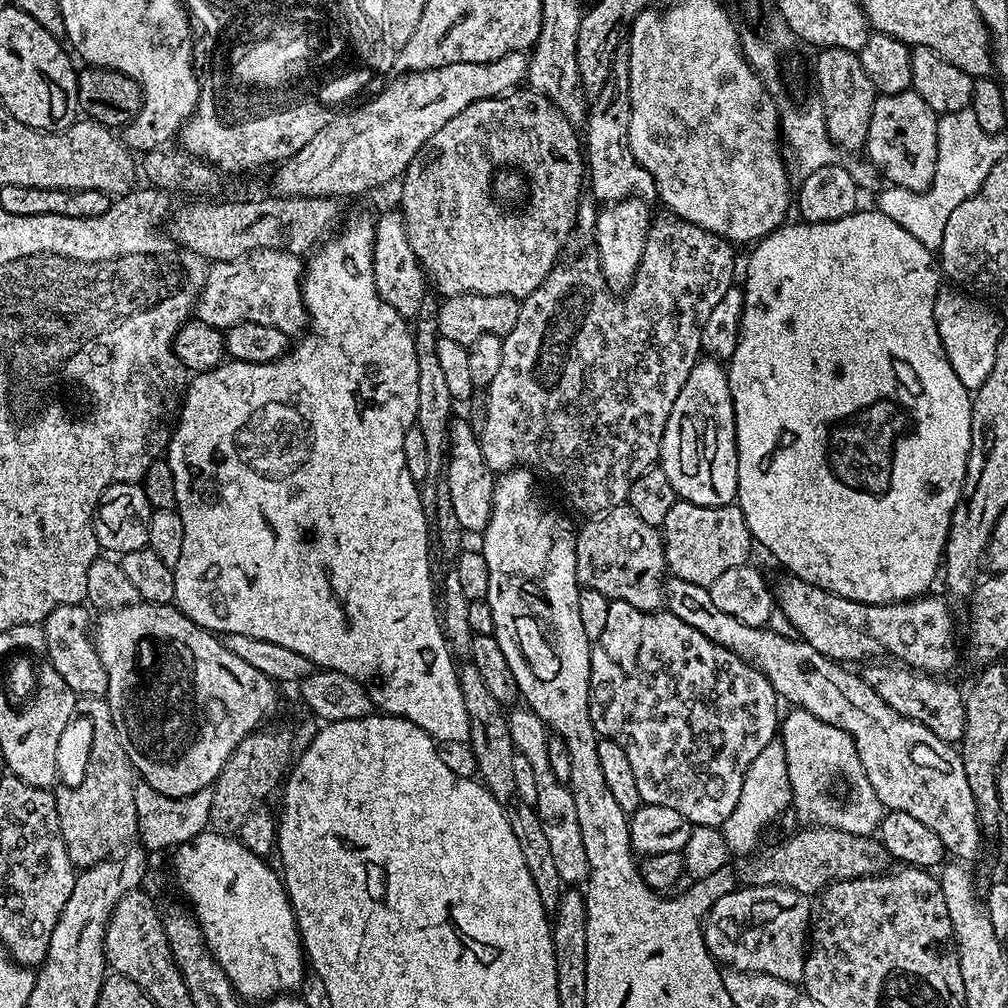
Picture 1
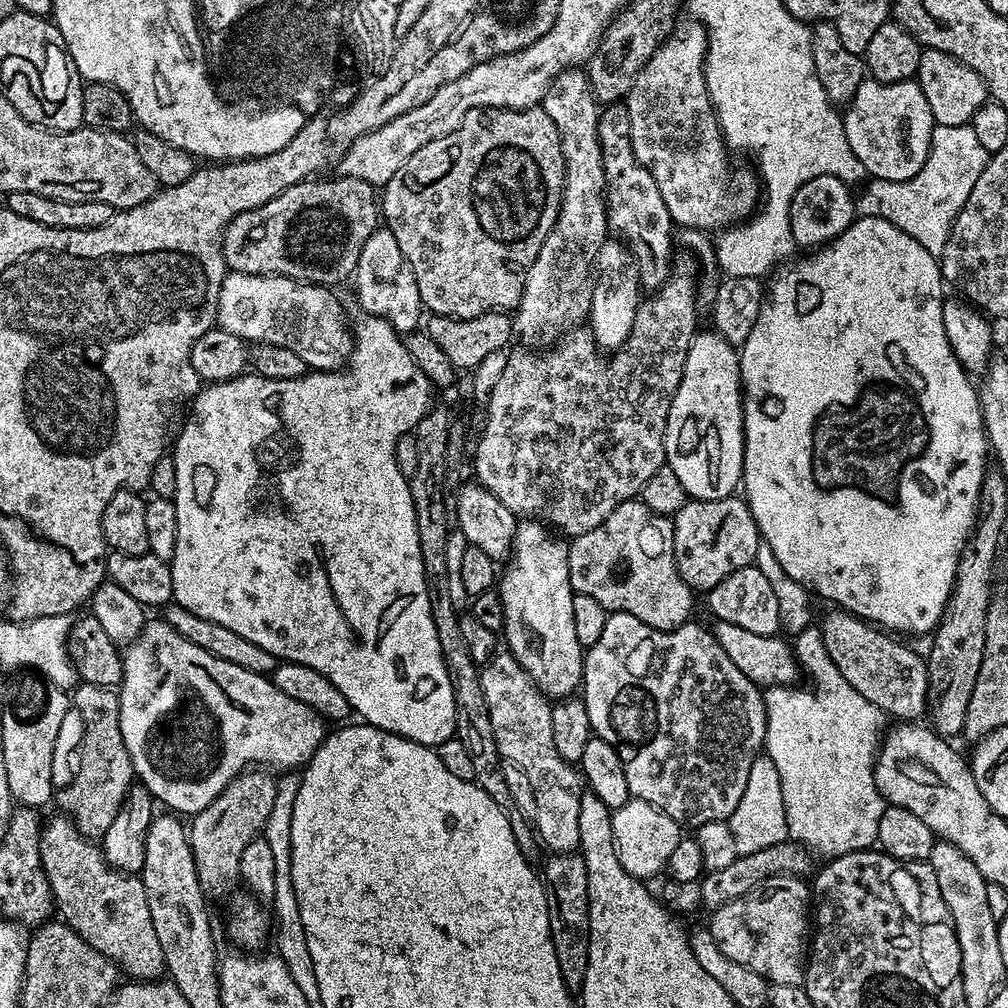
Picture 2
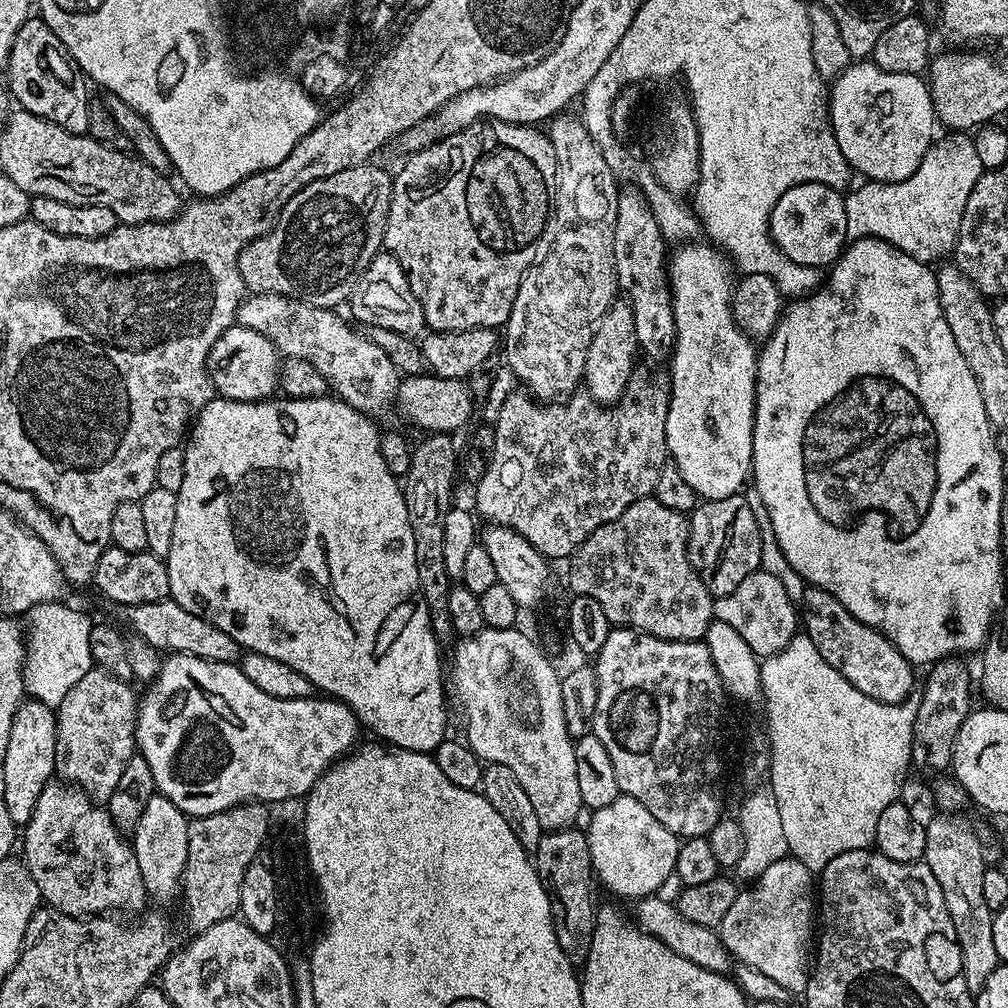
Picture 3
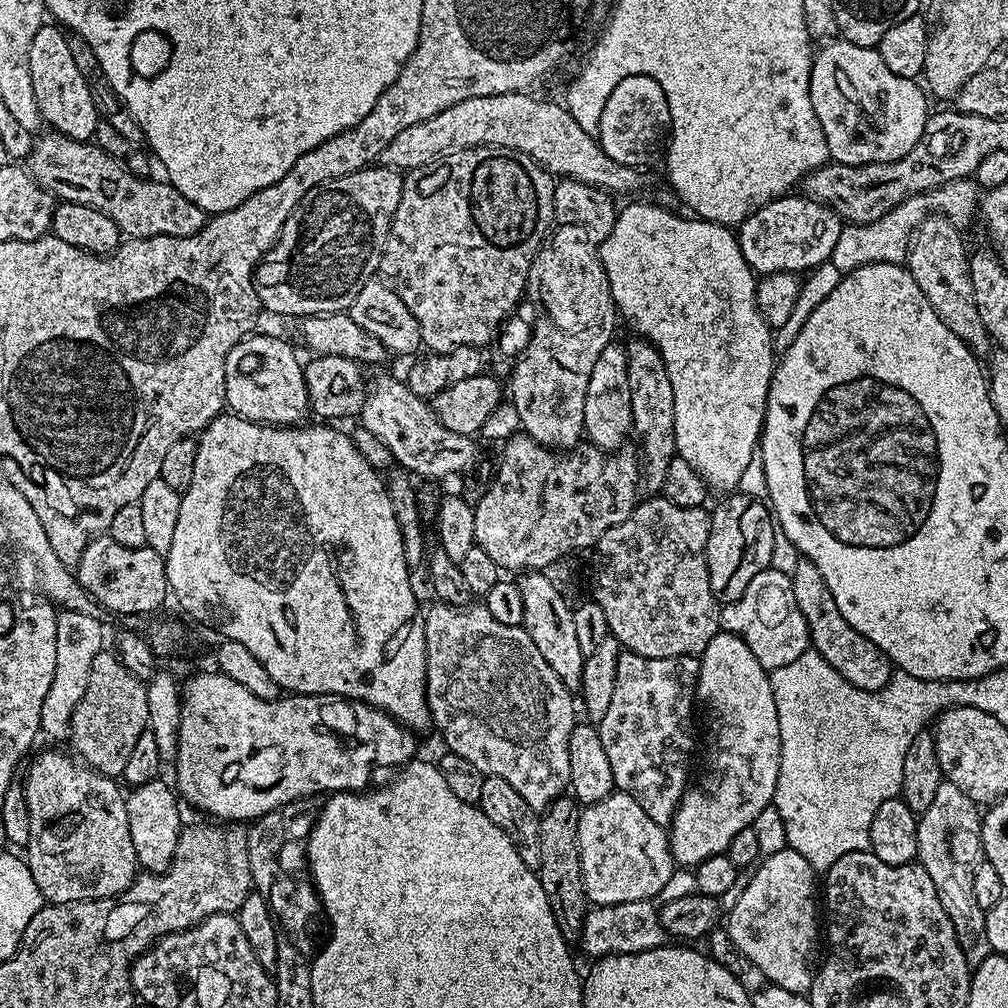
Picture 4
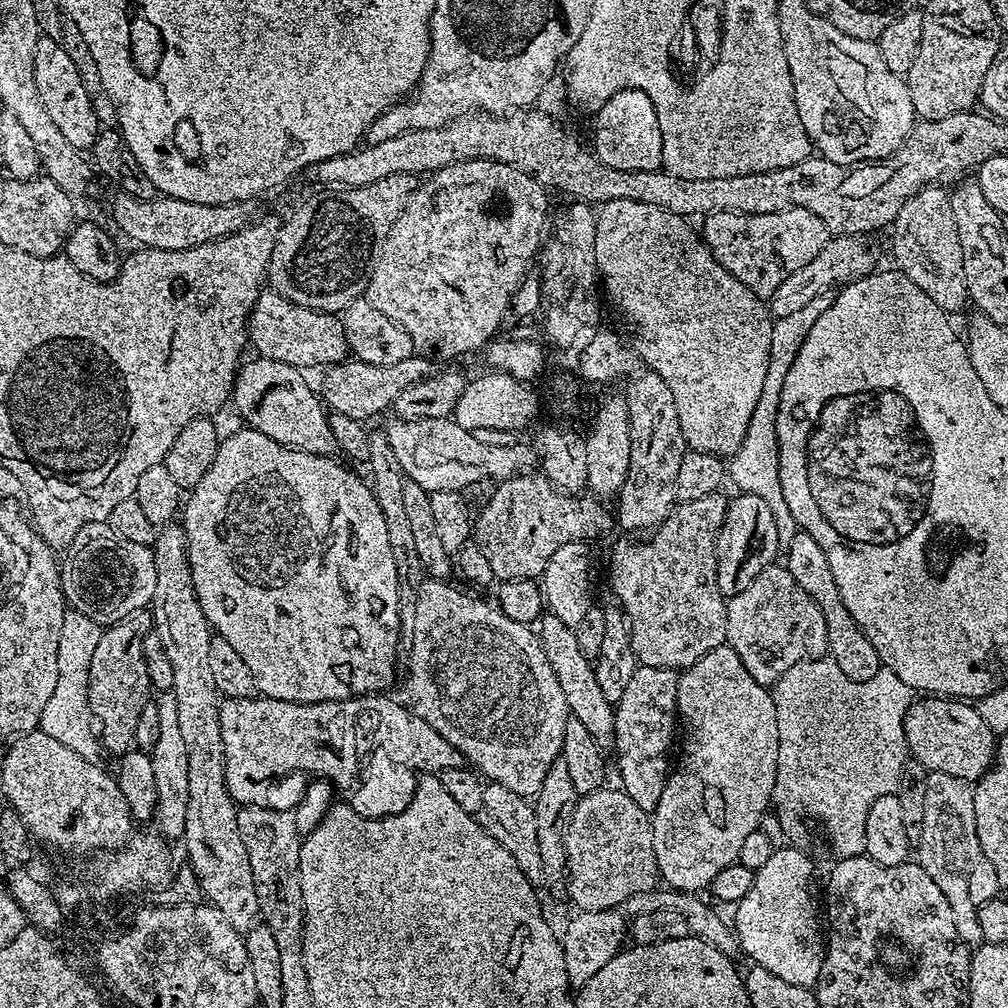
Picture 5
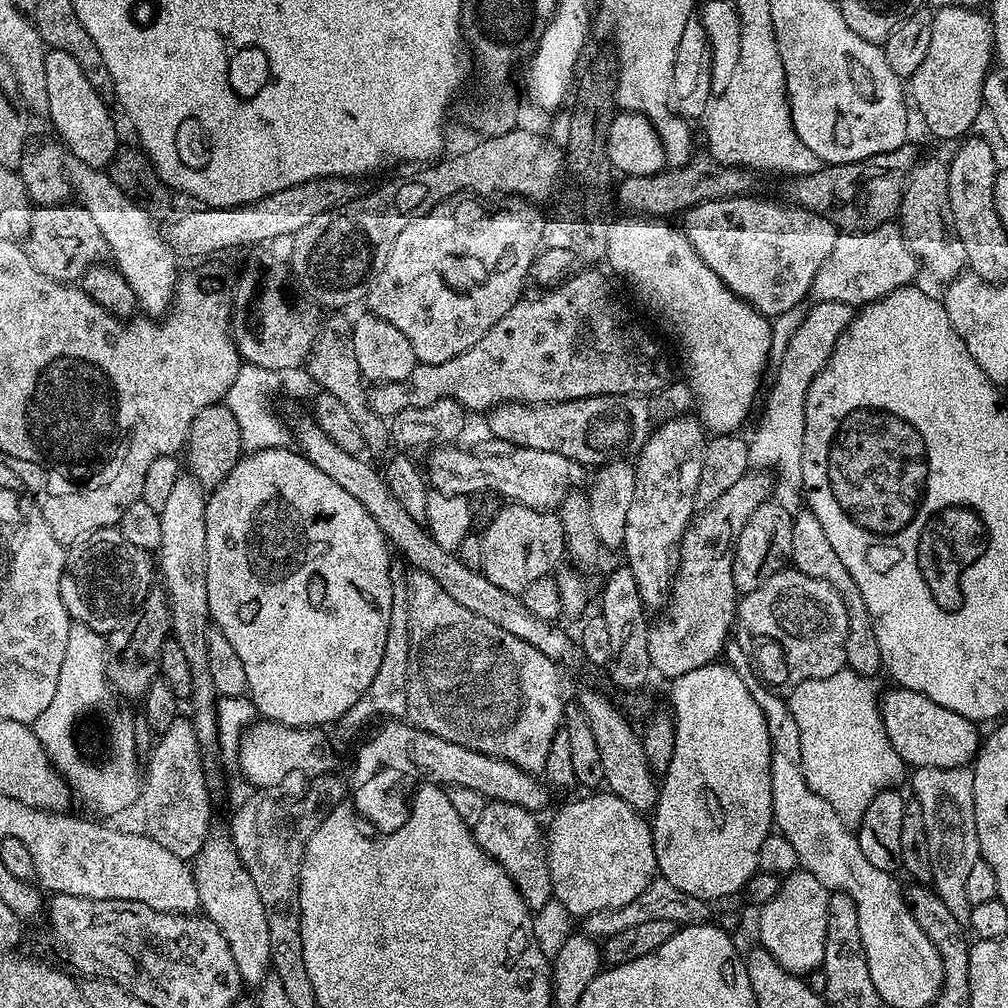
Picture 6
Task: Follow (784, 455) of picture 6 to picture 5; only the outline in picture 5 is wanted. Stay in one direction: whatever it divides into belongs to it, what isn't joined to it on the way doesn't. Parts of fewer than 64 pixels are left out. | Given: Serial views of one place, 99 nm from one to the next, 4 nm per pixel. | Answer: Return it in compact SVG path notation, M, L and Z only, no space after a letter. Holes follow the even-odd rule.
M832 292L818 294L809 305L802 307L797 313L779 317L772 327L770 361L767 363L766 379L762 382L761 397L758 406L750 418L746 437L742 446L731 457L728 464L729 481L737 487L739 493L752 493L762 498L770 510L774 511L775 525L778 526L778 538L781 547L786 548L793 541L797 532L796 523L790 508L786 506L785 496L781 493L780 451L777 444L777 414L781 404L781 394L785 386L786 376L795 363L799 352L807 340L810 330L820 320L822 314L829 309L834 299Z

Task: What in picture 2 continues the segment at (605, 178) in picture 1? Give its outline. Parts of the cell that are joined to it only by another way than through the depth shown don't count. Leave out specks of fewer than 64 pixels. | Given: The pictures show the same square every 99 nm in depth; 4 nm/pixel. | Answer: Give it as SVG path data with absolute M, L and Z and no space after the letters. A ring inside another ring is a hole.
M617 102L601 107L598 142L602 146L602 170L606 174L608 227L623 241L636 263L641 289L661 288L673 271L674 225L670 210L666 210L666 202L662 202L662 194L658 194L658 182L654 182L650 170L646 170L634 154L627 103Z

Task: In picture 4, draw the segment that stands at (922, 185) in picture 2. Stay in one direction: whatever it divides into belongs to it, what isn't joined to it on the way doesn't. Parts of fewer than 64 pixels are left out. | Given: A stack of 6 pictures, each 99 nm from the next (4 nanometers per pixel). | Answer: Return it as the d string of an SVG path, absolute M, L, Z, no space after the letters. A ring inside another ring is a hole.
M975 179L951 180L928 192L920 192L903 200L894 210L869 224L845 223L838 234L838 242L832 251L831 262L842 273L854 271L863 264L904 264L908 259L908 247L916 235L916 228L930 215L939 214L956 228L967 229L972 216L977 215L982 192Z

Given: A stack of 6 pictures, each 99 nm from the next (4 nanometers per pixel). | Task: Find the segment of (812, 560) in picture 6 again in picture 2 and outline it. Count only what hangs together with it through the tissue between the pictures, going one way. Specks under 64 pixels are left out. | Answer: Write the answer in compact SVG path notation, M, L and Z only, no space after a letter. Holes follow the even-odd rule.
M833 607L831 611L825 614L824 621L819 621L818 627L826 654L830 654L830 662L838 666L838 674L842 674L842 678L846 678L846 682L850 682L850 686L854 686L854 690L866 698L866 702L874 702L874 706L878 706L889 717L897 716L895 719L900 722L919 721L928 711L928 666L925 657L899 644L895 635L845 612L843 608Z

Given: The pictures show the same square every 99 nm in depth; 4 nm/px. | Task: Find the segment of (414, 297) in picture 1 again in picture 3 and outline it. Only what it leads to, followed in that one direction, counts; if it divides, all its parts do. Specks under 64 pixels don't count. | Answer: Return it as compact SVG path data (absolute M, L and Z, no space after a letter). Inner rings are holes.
M386 250L377 252L376 257L366 266L360 276L355 290L350 297L352 312L364 323L364 326L382 326L386 330L394 330L403 336L419 337L425 331L424 315L418 298L414 298L414 290L410 290L410 282L406 282L406 274L402 266Z

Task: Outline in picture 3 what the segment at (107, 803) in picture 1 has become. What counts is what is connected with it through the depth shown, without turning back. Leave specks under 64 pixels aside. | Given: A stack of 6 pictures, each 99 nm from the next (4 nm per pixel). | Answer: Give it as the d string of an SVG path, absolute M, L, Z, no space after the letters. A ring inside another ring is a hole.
M92 667L82 674L82 679L70 689L70 694L62 698L56 717L56 772L67 783L88 793L91 800L107 802L114 786L118 786L118 778L122 778L122 770L126 770L126 762L137 751L136 747L136 710L137 693L132 693L133 685L126 680L114 678L106 670Z

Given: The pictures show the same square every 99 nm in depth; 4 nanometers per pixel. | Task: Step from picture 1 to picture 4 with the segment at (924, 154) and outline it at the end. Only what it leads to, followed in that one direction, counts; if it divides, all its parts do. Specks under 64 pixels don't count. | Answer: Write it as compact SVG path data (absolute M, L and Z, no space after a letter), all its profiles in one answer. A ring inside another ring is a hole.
M843 38L833 39L821 48L824 49L812 57L810 102L814 102L814 114L818 114L818 122L822 122L826 146L848 148L848 164L889 164L914 150L930 115L925 89L916 80L894 74L894 70L882 62L876 48L863 48Z

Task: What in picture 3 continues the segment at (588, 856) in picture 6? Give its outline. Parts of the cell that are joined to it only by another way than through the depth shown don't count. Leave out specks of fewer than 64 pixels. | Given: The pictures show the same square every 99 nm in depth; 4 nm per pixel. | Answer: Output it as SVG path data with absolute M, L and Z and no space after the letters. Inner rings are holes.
M621 794L610 806L602 806L591 813L592 821L586 824L590 842L592 870L600 880L618 896L647 897L659 893L660 887L673 879L681 837L674 835L642 802Z

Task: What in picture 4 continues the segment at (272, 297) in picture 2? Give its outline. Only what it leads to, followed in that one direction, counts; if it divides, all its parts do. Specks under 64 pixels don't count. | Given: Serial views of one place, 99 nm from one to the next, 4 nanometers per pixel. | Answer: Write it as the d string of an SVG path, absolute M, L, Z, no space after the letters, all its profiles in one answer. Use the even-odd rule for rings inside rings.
M384 376L373 388L371 385L364 397L364 404L360 407L358 420L366 430L370 430L370 434L375 434L389 447L393 461L413 477L425 476L428 479L425 481L436 482L432 480L440 480L443 476L456 476L476 464L477 441L470 436L454 434L454 430L446 430L446 426L442 426L436 416L433 405L416 396L403 379L395 380L392 376Z

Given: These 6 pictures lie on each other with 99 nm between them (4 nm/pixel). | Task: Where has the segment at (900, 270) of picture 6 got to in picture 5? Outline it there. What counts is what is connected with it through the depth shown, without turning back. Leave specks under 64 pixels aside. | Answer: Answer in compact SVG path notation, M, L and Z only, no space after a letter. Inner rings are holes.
M832 236L828 245L821 250L814 262L806 262L802 270L798 270L782 282L782 286L770 297L770 312L773 317L797 313L802 307L809 305L823 292L832 292L841 286L854 283L869 276L877 267L876 256L864 245L863 239L854 236Z

